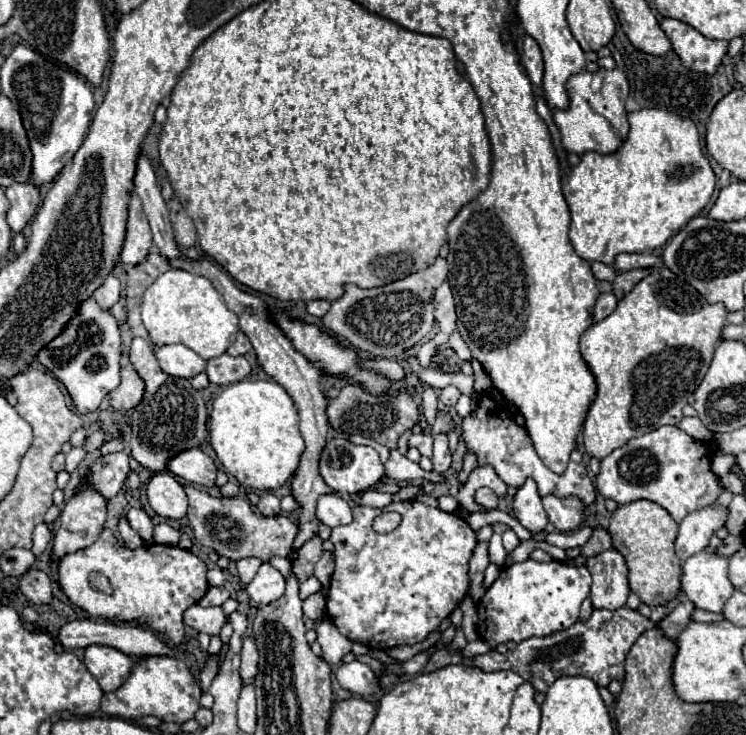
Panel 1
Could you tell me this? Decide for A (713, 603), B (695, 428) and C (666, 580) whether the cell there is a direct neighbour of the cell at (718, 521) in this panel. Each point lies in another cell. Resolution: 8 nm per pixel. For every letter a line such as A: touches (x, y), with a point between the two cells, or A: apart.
A: touches (700, 550)
B: apart
C: touches (674, 545)

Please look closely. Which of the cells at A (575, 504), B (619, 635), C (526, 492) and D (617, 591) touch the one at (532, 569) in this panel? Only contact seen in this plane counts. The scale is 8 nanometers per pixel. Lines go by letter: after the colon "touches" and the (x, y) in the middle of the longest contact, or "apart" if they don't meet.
A: apart
B: touches (548, 634)
C: apart
D: touches (591, 579)

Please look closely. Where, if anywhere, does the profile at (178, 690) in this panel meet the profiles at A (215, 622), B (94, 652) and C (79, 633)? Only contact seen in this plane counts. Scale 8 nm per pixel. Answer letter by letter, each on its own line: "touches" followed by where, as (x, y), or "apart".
A: apart
B: touches (124, 682)
C: touches (158, 655)

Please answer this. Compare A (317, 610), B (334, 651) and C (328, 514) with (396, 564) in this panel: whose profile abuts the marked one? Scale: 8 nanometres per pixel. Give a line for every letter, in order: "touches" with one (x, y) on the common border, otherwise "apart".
A: touches (325, 607)
B: touches (339, 630)
C: touches (345, 524)

